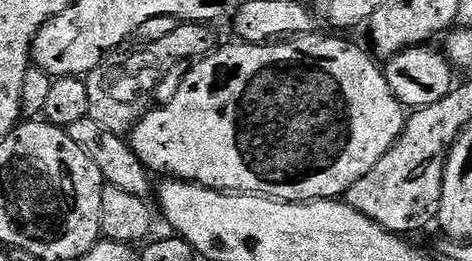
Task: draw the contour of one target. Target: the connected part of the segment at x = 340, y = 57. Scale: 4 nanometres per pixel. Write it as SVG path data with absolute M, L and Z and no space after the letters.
M302 35L264 45L222 44L208 57L200 58L192 66L194 69L182 79L181 86L173 93L173 98L166 105L161 105L150 113L148 110L133 126L131 144L135 155L139 155L141 162L149 168L150 174L165 173L161 175L169 179L191 181L194 185L219 189L227 193L260 195L279 201L324 201L344 198L348 189L355 183L359 183L359 179L363 179L367 171L371 171L375 163L379 163L379 159L383 159L383 155L387 155L387 151L401 138L401 133L405 130L407 113L401 101L395 99L391 87L387 87L382 66L368 52L365 54L359 46L344 41L341 38L344 36L341 35L317 36Z

